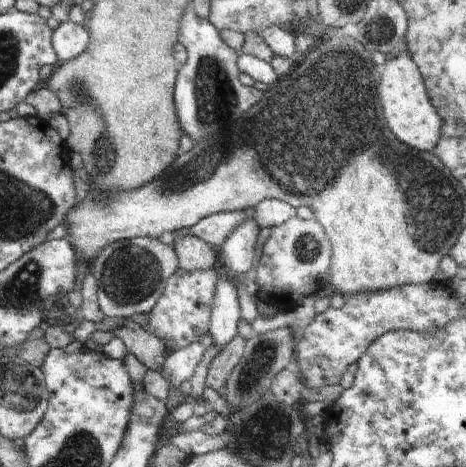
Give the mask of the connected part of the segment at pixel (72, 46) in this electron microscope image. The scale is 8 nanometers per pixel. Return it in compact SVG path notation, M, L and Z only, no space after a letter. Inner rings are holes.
M68 21L53 31L53 48L63 62L83 54L90 46L90 34L86 27Z

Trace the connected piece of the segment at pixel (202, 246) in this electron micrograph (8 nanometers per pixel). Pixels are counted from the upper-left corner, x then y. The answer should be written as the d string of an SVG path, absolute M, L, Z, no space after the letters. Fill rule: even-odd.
M196 236L178 238L173 248L178 258L179 269L184 272L204 272L219 265L218 252Z

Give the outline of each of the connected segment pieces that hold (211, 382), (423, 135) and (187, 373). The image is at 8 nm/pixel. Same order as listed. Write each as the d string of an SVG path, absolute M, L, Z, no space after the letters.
M239 334L212 360L208 367L205 385L221 391L232 370L242 359L246 340Z
M403 47L389 57L383 66L380 80L378 80L378 96L380 96L384 116L386 116L386 122L392 130L392 134L400 142L408 144L410 148L434 154L436 144L440 139L442 120L434 106L430 104L430 98L426 94L426 88L424 88L418 66L414 64L414 60L410 58L410 54L405 49L406 47Z
M201 343L190 344L182 349L172 351L163 366L171 378L171 385L180 386L185 380L191 380L206 347Z

